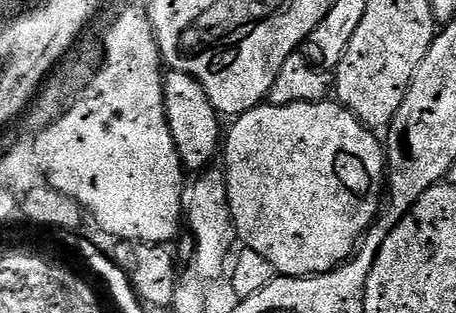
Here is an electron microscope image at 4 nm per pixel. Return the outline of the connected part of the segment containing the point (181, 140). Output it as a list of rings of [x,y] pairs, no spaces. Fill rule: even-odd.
[[[167,70],[163,80],[163,95],[169,128],[173,132],[173,140],[179,149],[179,155],[188,171],[202,172],[216,161],[221,150],[221,115],[213,108],[205,88],[193,76],[185,72]]]

